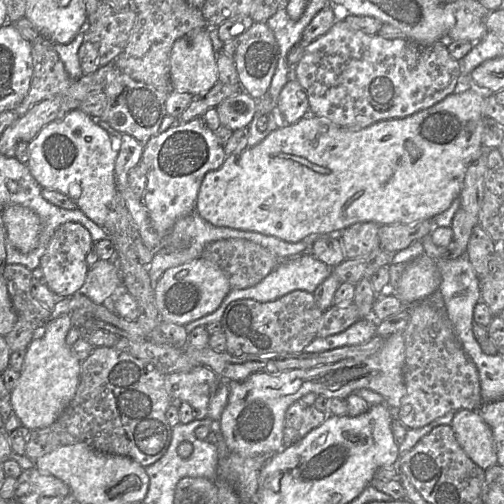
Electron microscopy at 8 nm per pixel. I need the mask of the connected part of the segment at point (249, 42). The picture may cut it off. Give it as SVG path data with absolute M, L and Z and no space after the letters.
M253 22L245 32L224 42L223 50L235 64L241 90L255 100L261 100L268 91L279 55L277 42L269 26L265 22Z

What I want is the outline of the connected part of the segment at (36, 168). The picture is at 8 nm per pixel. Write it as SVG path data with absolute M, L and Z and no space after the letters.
M76 109L44 126L30 141L29 151L27 166L40 187L68 196L90 220L103 227L117 193L115 162L119 151L113 150L109 133Z

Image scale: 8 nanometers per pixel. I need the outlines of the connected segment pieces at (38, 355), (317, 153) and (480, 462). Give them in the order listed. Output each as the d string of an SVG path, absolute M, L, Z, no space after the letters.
M71 314L50 319L26 348L20 377L11 390L9 403L22 426L29 430L53 424L75 396L80 380L81 361L66 343L66 336L71 327Z
M471 88L461 93L452 93L435 105L404 118L381 120L366 128L347 129L340 127L323 116L307 114L294 124L284 124L271 132L253 147L247 147L238 154L226 156L217 170L205 174L200 185L195 211L207 222L217 227L252 231L274 236L287 242L298 242L307 236L336 235L343 229L359 222L374 222L378 225L408 224L422 220L432 220L449 208L459 198L468 167L482 154L482 104L485 93Z
M458 410L450 424L467 456L483 470L497 464L497 453L489 425L477 410Z

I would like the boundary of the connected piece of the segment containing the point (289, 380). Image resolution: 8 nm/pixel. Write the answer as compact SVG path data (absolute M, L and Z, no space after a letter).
M395 333L386 338L378 352L364 359L344 359L310 369L257 372L242 381L228 381L228 403L219 420L227 447L231 452L247 457L269 456L280 451L287 409L311 392L328 399L346 399L358 389L369 389L380 394L389 408L398 409L406 393L404 362L404 336Z

